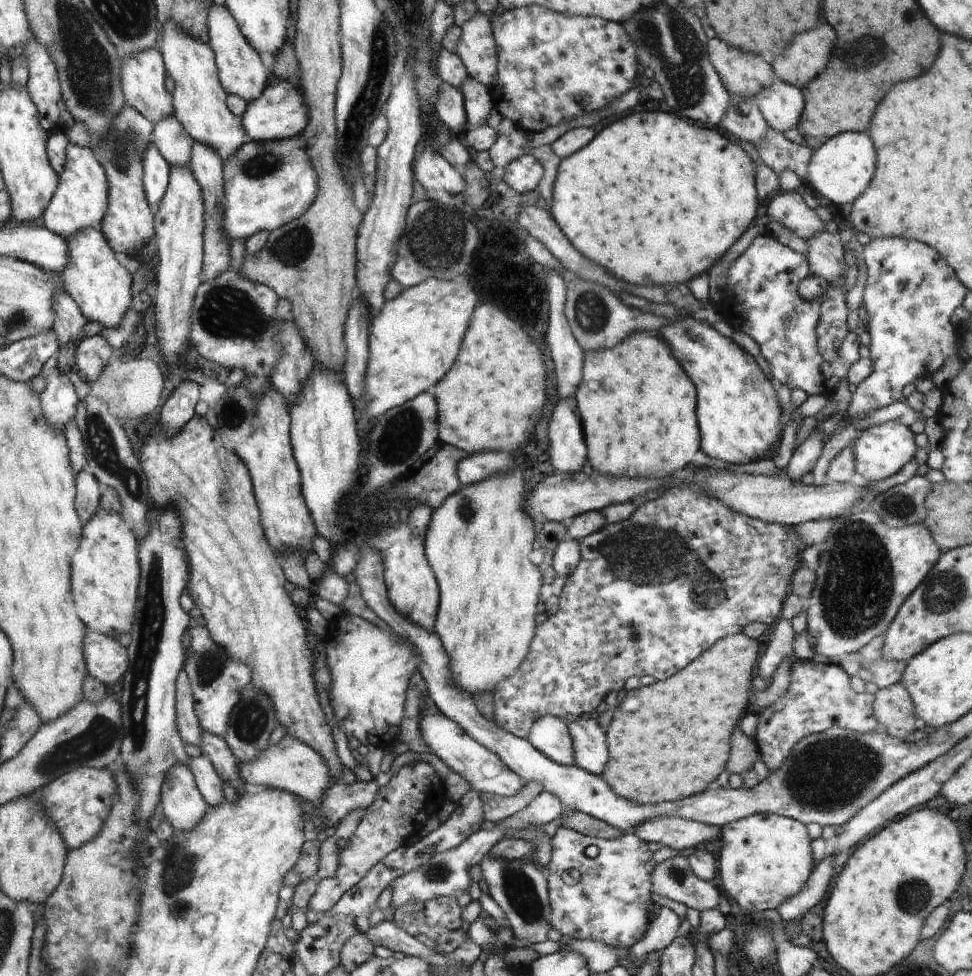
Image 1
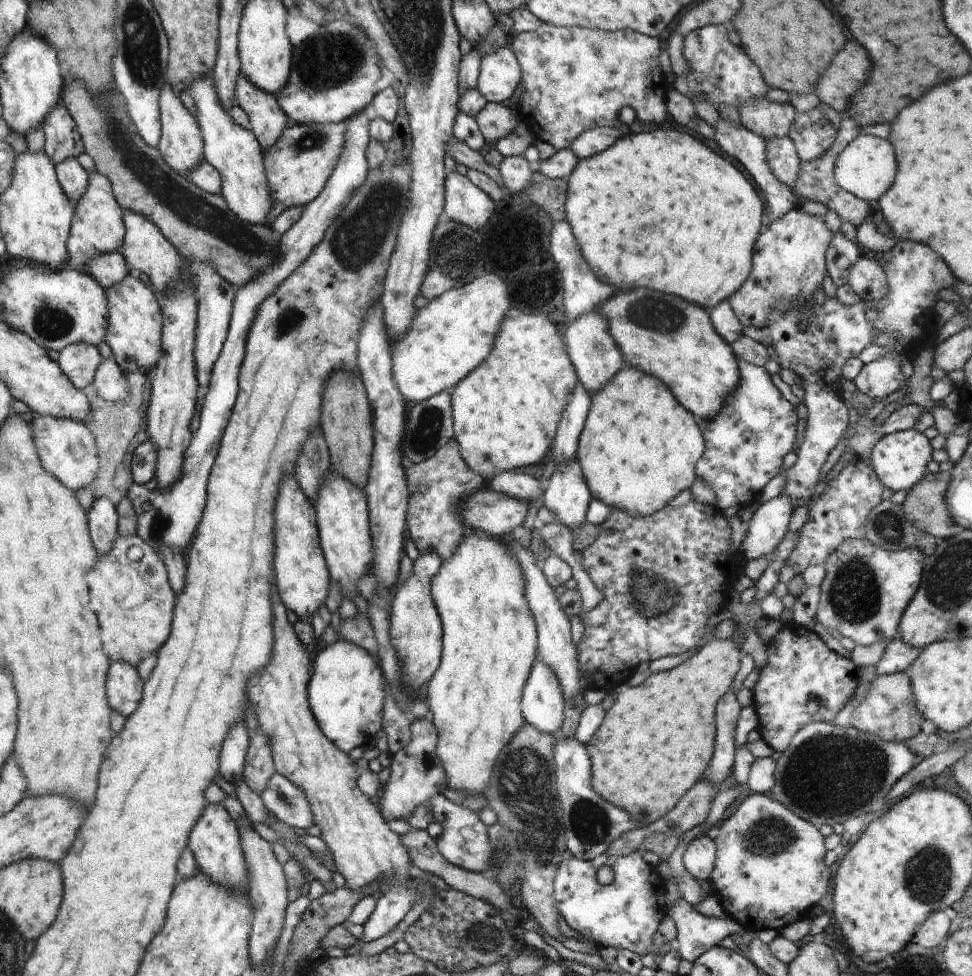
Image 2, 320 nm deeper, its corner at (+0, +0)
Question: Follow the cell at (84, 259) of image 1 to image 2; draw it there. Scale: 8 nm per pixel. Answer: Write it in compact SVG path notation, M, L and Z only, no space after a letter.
M132 272L118 284L106 288L109 300L109 328L105 337L115 361L128 373L152 374L164 354L164 316L154 294L136 280Z

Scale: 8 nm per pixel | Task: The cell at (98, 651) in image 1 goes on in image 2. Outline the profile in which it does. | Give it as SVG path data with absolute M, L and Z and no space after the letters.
M116 662L112 666L112 678L108 676L108 698L112 698L112 710L124 718L130 717L142 702L142 680L130 663Z

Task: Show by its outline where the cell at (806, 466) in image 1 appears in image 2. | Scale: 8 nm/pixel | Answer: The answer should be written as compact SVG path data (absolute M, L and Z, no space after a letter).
M783 492L760 504L739 548L742 558L750 561L771 555L789 531L788 524L793 512L792 501Z

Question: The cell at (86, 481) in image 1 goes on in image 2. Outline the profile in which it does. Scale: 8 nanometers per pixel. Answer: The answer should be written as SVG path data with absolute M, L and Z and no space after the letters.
M98 498L93 502L89 512L92 542L100 556L108 554L113 547L118 534L118 515L110 499Z

